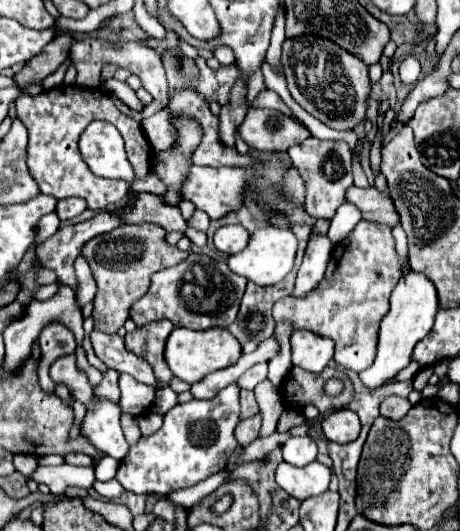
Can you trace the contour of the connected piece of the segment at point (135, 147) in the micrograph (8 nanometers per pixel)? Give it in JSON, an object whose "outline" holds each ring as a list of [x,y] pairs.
{"outline":[[[54,87],[50,91],[40,93],[38,97],[22,95],[18,99],[18,115],[28,129],[28,169],[32,177],[38,181],[42,193],[52,195],[54,199],[64,197],[82,197],[88,203],[88,209],[100,211],[106,205],[120,205],[126,201],[130,183],[124,179],[104,179],[90,171],[78,151],[80,131],[84,131],[92,121],[102,119],[118,127],[120,135],[126,141],[126,155],[130,165],[134,167],[134,177],[144,179],[148,175],[148,161],[150,161],[150,143],[142,133],[140,123],[130,119],[128,115],[120,113],[114,105],[112,97],[100,89],[86,89],[86,87]]]}

